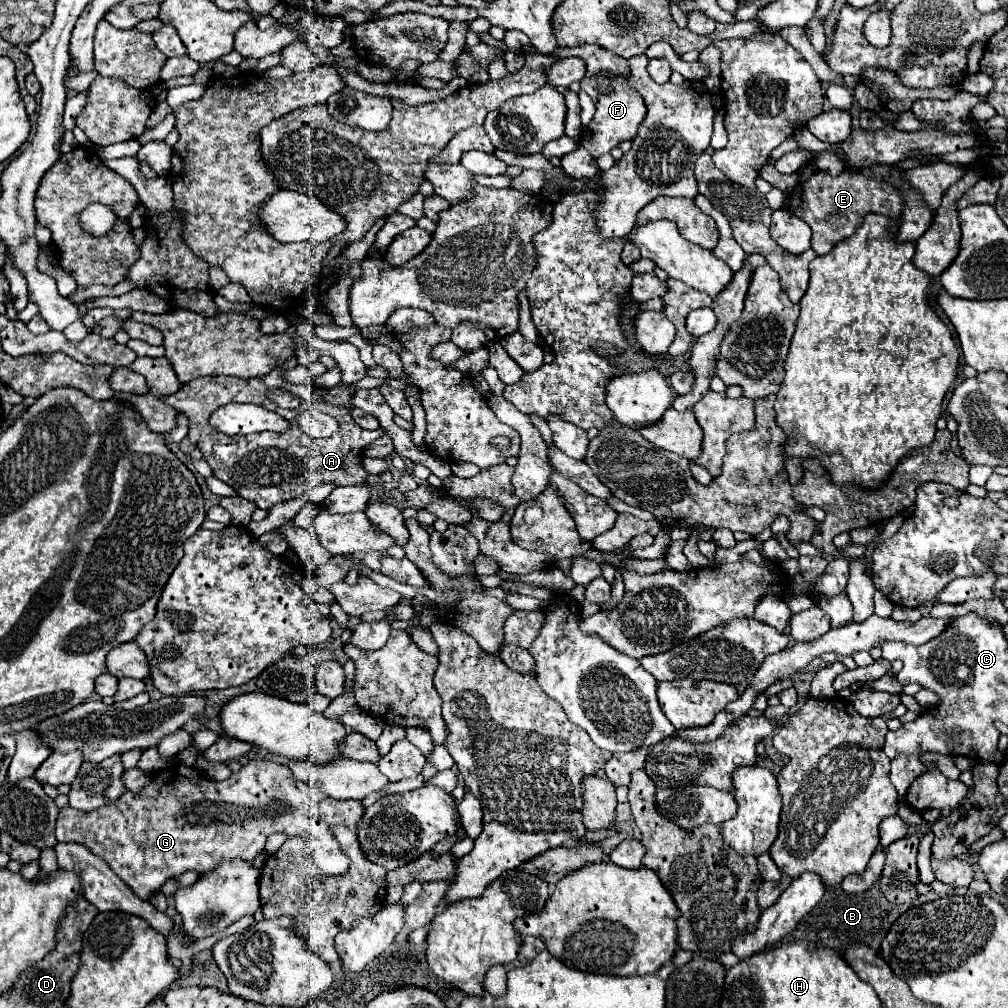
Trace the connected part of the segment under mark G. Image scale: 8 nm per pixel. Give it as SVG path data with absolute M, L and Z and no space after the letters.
M251 760L223 782L205 778L199 772L193 772L191 776L193 778L181 774L179 778L177 770L161 770L151 776L151 784L141 788L141 792L133 794L127 790L105 808L97 808L93 812L77 812L71 806L61 808L55 836L59 842L79 842L93 848L93 852L101 856L109 868L143 900L151 900L151 894L159 892L167 880L179 878L189 870L209 874L225 860L245 860L253 864L257 854L265 848L267 838L277 832L287 834L289 838L307 838L309 854L325 876L343 876L349 872L351 860L341 850L331 826L347 826L355 830L365 814L361 800L333 800L319 788L313 788L313 784L297 784L293 776L289 776L289 768L271 760Z

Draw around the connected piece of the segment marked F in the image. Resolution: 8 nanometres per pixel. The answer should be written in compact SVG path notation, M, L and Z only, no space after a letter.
M583 44L577 48L565 48L565 50L557 48L553 54L557 54L557 56L581 56L587 64L587 74L581 82L583 82L583 90L593 98L597 112L595 112L593 120L589 122L589 126L585 128L585 132L581 136L581 144L591 152L591 156L599 158L601 154L611 152L623 140L633 140L639 124L645 118L647 108L643 104L643 98L627 82L627 76L629 76L627 60L621 56L615 56L613 52L607 52L595 44Z

